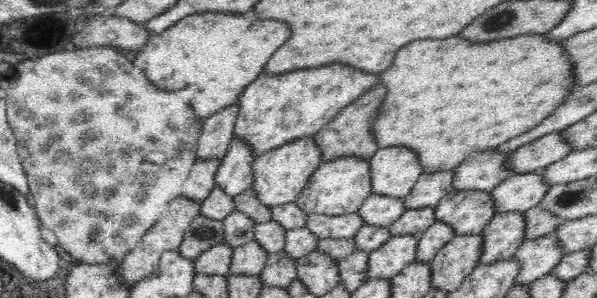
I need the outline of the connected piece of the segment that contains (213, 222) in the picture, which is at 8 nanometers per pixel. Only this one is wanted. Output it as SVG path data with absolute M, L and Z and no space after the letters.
M198 215L177 248L184 258L198 258L205 250L224 240L223 220Z

